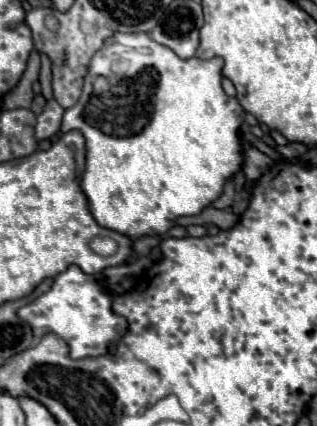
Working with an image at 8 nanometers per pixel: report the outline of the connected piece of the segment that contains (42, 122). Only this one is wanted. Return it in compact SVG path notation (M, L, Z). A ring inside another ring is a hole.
M48 100L36 120L36 140L46 140L60 130L64 108L56 100Z

